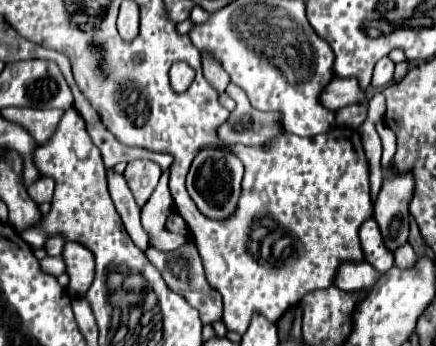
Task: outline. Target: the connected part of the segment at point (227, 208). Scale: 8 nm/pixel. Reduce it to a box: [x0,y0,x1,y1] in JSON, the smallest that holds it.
[186,148,244,220]

